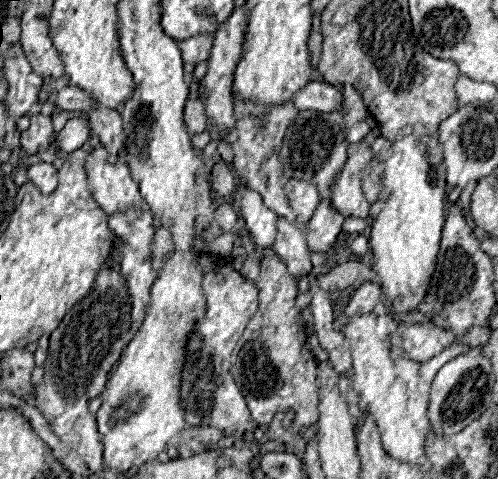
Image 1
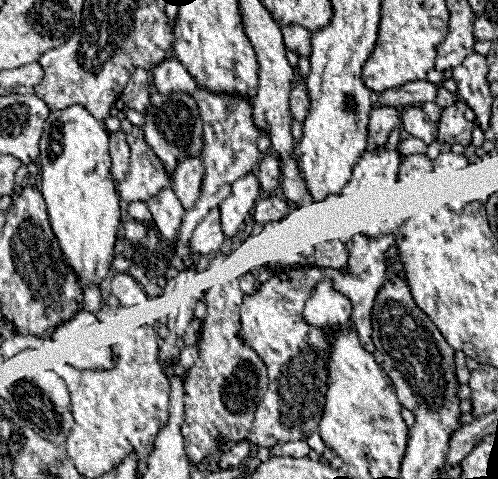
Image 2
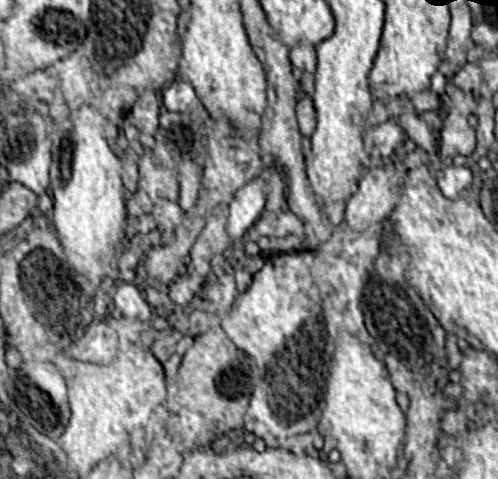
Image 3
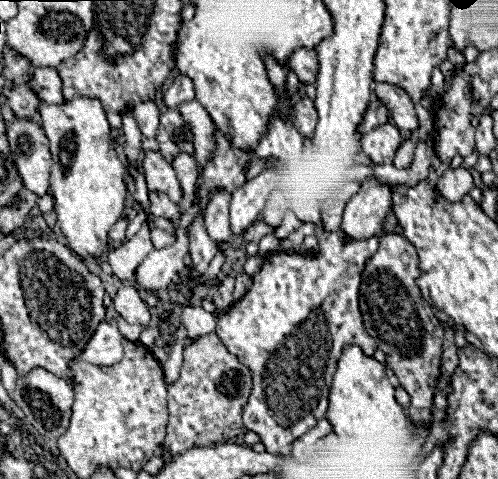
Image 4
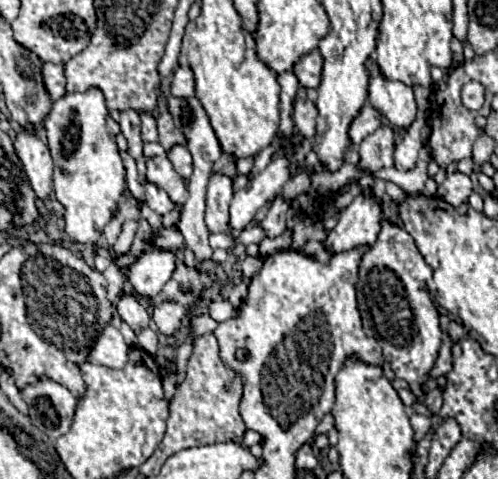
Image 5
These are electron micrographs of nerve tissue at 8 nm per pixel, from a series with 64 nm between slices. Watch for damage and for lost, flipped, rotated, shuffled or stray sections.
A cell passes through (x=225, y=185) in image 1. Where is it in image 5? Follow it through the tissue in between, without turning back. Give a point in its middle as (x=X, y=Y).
(x=275, y=224)

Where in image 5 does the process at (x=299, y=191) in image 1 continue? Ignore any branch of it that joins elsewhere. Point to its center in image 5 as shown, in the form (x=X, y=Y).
(x=180, y=155)

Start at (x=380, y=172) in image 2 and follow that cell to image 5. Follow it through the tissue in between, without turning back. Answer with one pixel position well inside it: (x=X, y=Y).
(x=360, y=224)

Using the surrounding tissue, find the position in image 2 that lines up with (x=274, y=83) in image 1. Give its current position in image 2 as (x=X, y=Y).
(x=214, y=61)

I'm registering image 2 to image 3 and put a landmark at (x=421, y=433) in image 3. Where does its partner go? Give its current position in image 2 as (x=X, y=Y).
(x=427, y=449)

